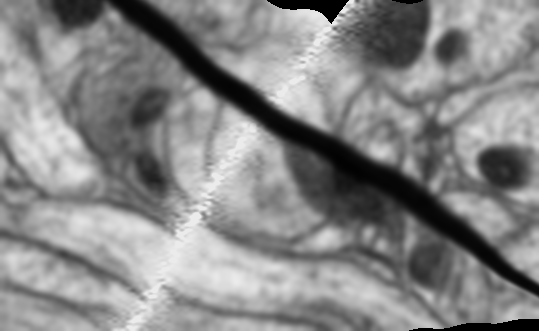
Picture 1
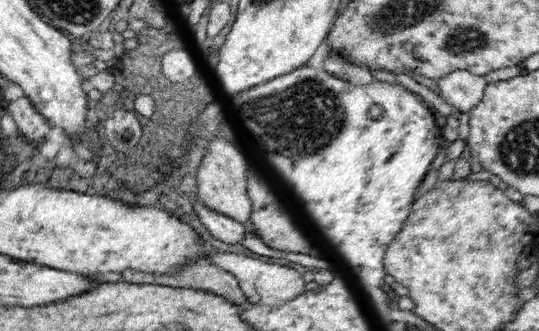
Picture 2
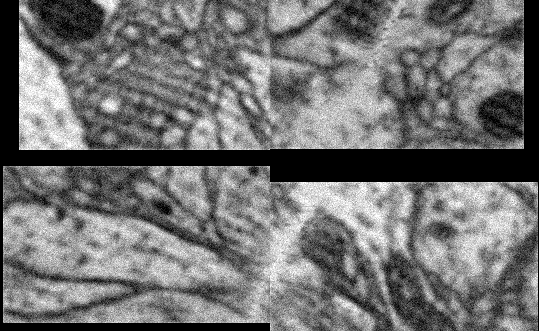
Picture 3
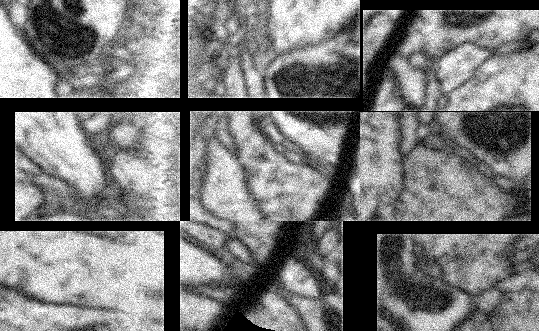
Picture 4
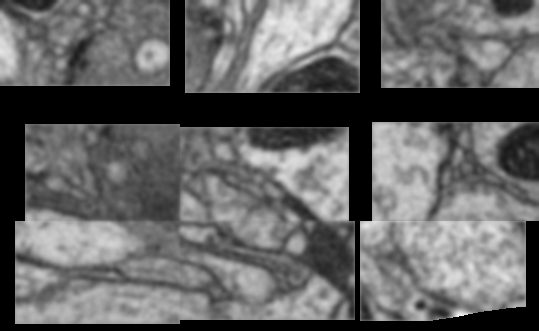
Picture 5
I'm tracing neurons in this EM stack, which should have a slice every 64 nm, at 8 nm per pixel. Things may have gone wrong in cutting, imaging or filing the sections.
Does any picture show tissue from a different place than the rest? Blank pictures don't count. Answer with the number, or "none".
none

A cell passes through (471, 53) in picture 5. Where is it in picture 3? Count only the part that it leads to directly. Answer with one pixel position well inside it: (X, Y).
(461, 51)

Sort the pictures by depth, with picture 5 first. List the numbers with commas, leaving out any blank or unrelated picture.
5, 2, 4, 3, 1

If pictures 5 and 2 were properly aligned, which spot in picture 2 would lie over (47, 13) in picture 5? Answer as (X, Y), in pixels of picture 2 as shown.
(88, 29)

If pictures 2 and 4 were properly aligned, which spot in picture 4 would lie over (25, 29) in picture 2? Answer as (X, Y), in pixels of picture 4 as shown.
(19, 62)

